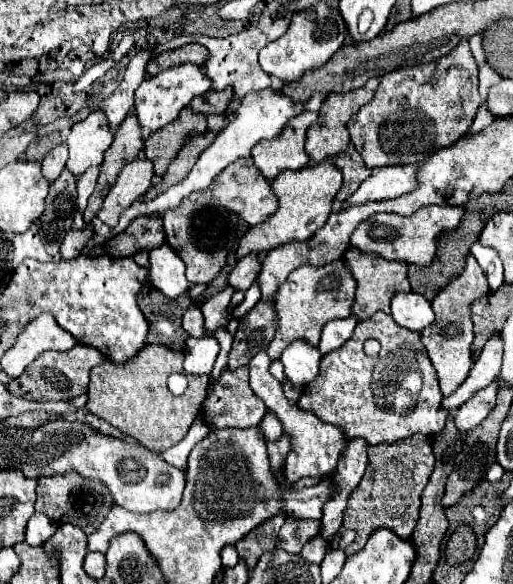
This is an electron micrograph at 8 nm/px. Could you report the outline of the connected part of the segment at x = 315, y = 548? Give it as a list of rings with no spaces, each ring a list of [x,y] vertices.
[[[315,535],[315,537],[309,541],[309,545],[303,547],[301,557],[305,557],[305,561],[309,561],[309,563],[317,563],[317,565],[319,565],[329,549],[331,549],[329,541],[323,539],[321,535]]]

